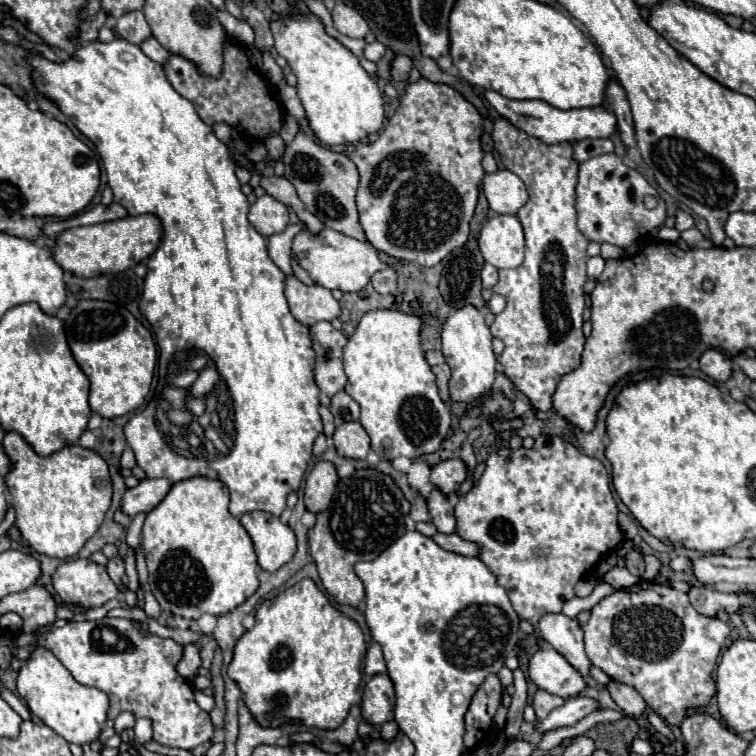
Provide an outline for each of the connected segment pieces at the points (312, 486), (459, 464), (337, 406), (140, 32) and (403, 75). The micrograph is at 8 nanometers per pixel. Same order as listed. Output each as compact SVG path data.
M321 460L315 464L315 468L309 472L307 480L305 480L305 506L311 512L321 512L329 506L331 496L335 492L337 486L337 470L331 462Z
M453 458L453 460L445 460L439 462L433 472L431 472L431 482L433 486L437 486L443 494L451 494L455 490L459 490L461 482L467 478L469 470L465 466L465 462L461 458Z
M337 392L331 400L329 410L335 416L335 426L351 420L359 420L359 404L347 392Z
M141 10L127 12L117 20L117 32L131 44L141 44L145 38L151 36L151 28Z
M395 56L395 60L390 63L390 75L393 76L393 80L405 82L411 68L413 68L413 64L411 64L411 60L407 56Z

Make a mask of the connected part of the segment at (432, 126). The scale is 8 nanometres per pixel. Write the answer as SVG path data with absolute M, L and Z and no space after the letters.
M419 78L415 84L407 84L399 108L389 118L379 138L369 144L357 142L345 146L345 156L355 162L361 176L355 202L359 210L359 224L367 242L379 252L421 266L435 266L453 248L463 246L469 236L467 224L473 216L485 174L481 168L481 136L491 130L493 122L481 116L479 110L451 86L433 84L425 78Z

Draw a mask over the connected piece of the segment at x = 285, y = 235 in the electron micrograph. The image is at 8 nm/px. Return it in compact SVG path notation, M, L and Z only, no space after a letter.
M291 224L285 228L285 232L279 232L279 234L273 234L267 238L269 256L285 274L291 274L289 248L293 244L293 236L297 236L297 232L301 232L301 228L303 228L303 224L295 224L295 226Z

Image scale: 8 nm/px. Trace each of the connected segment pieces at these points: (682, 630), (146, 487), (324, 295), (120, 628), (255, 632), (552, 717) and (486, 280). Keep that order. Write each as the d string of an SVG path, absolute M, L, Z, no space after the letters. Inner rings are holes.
M645 580L635 586L617 590L611 596L605 596L599 604L593 606L591 618L583 626L587 658L595 666L599 666L609 678L633 686L643 696L647 706L673 726L679 726L689 710L703 710L715 694L715 682L711 678L711 672L717 664L719 650L729 638L729 632L731 628L723 620L699 614L689 604L685 592Z
M167 478L141 480L135 488L127 488L127 492L123 494L121 512L127 514L129 518L133 518L141 512L147 514L165 498L169 488L171 488L171 482Z
M285 276L285 296L289 300L291 314L305 326L311 326L319 320L333 320L339 316L339 302L327 288L319 284L307 286L297 276Z
M101 618L101 620L81 620L81 622L69 620L63 628L55 628L51 634L41 636L39 640L35 640L33 634L19 634L17 646L27 646L27 644L49 648L79 684L95 686L103 690L109 696L109 712L107 712L109 720L115 720L121 712L131 712L135 718L149 718L153 722L153 740L159 742L161 746L171 746L171 748L191 750L213 738L215 728L209 720L209 714L205 710L199 710L193 698L193 688L175 668L183 656L183 646L177 644L175 640L159 638L155 634L143 634L141 624L133 620Z
M305 578L291 588L279 592L271 600L265 600L257 608L257 624L245 632L237 646L233 662L229 664L229 676L243 692L245 704L261 726L281 726L291 720L299 720L305 726L333 730L341 726L353 704L361 702L361 664L365 660L365 638L355 620L339 612L321 592L313 580Z
M587 696L567 698L561 708L555 708L545 720L539 722L539 730L547 732L547 730L553 730L559 726L571 726L577 720L585 718L587 714L595 712L597 708L599 708L599 702L595 698L587 698Z
M485 264L481 270L481 278L483 278L483 288L493 290L493 286L497 284L497 268L491 264Z

